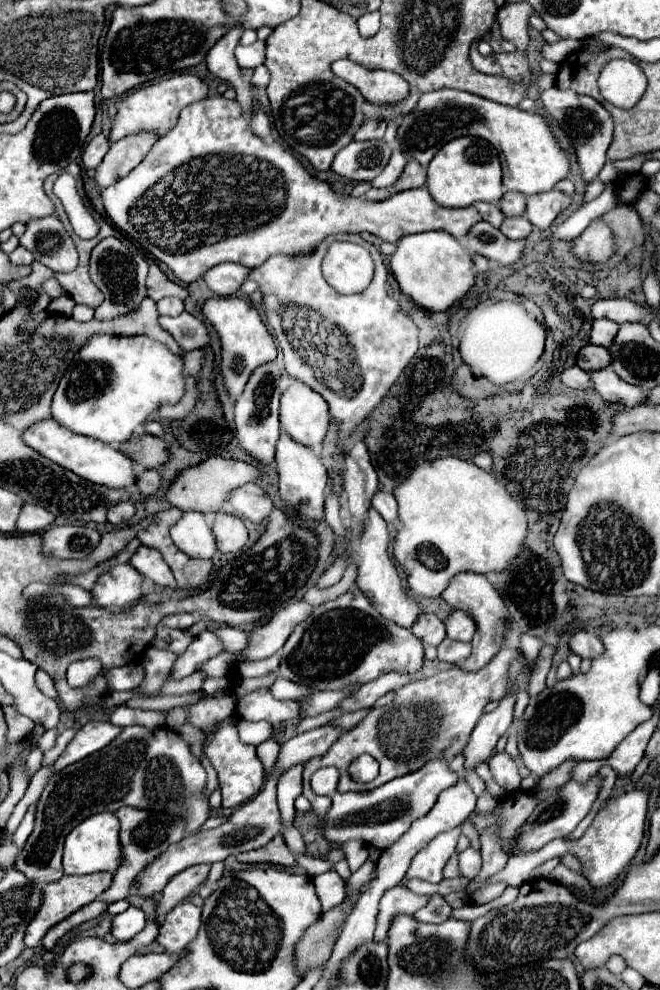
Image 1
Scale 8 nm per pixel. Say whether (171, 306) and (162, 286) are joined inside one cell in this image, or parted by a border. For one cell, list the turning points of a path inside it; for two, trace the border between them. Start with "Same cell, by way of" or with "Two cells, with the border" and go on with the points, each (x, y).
Two cells, with the border (156, 303), (159, 300), (161, 300), (161, 298), (166, 297), (177, 297), (184, 301)

